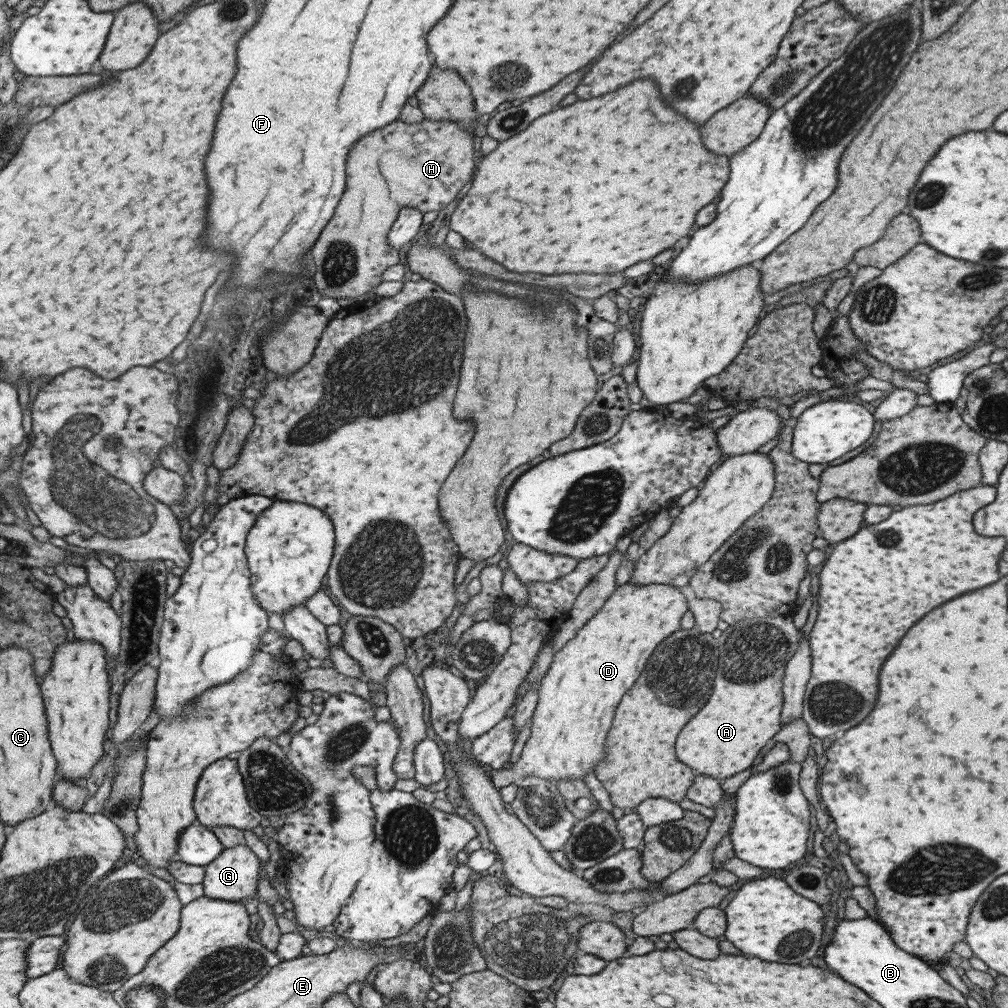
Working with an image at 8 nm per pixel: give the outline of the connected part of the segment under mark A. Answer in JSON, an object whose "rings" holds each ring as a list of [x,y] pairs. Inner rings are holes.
{"rings":[[[788,662],[778,666],[764,680],[734,684],[724,678],[724,664],[716,672],[714,692],[706,706],[684,726],[676,740],[676,759],[690,767],[697,775],[708,775],[723,781],[750,769],[760,750],[780,732],[782,700],[782,676]]]}

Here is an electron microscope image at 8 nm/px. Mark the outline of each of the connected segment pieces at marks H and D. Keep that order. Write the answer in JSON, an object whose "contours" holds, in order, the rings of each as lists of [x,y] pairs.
{"contours":[[[[424,118],[419,123],[406,124],[404,121],[396,120],[396,122],[387,124],[385,127],[380,128],[380,130],[374,130],[374,132],[371,132],[368,136],[362,136],[362,138],[352,146],[352,150],[350,150],[350,154],[348,154],[348,158],[346,158],[346,174],[350,176],[350,178],[346,180],[346,184],[348,184],[348,186],[346,186],[346,194],[344,194],[342,200],[338,202],[336,212],[334,212],[332,220],[328,222],[328,226],[324,226],[324,230],[322,230],[322,234],[320,234],[322,240],[320,240],[320,238],[316,240],[314,246],[318,246],[318,250],[312,248],[312,252],[310,252],[312,262],[314,262],[314,266],[316,266],[313,280],[316,284],[316,288],[318,288],[318,291],[322,294],[322,297],[333,298],[335,300],[354,299],[355,304],[365,305],[377,299],[376,297],[369,297],[369,292],[374,293],[376,287],[382,283],[381,277],[386,269],[401,262],[398,257],[398,250],[393,250],[393,248],[387,243],[388,231],[391,229],[396,217],[399,215],[400,209],[405,206],[411,206],[424,214],[425,212],[432,212],[432,210],[439,211],[441,208],[448,206],[448,204],[456,198],[456,195],[460,192],[462,186],[466,186],[466,184],[472,180],[474,171],[477,169],[478,164],[475,163],[476,159],[474,158],[475,150],[473,147],[473,137],[473,133],[469,130],[463,129],[456,121],[433,121]]],[[[632,581],[619,586],[606,600],[603,607],[598,610],[598,612],[586,622],[580,630],[572,637],[556,654],[554,655],[553,661],[551,662],[548,672],[543,676],[540,682],[539,689],[537,693],[539,694],[537,705],[535,706],[532,719],[532,726],[530,730],[530,736],[526,740],[526,746],[524,746],[524,751],[522,756],[516,764],[512,767],[505,768],[502,770],[496,770],[495,768],[490,768],[490,766],[481,763],[480,761],[474,760],[478,766],[482,766],[489,774],[492,776],[492,783],[495,788],[501,790],[503,787],[510,786],[511,784],[518,784],[521,780],[526,778],[526,776],[534,776],[534,778],[542,778],[542,780],[548,780],[548,782],[554,782],[558,784],[560,780],[578,780],[583,779],[586,774],[594,773],[596,766],[604,760],[604,740],[606,740],[606,734],[612,726],[612,718],[614,718],[614,710],[618,706],[618,702],[622,700],[622,696],[626,694],[626,690],[636,682],[636,678],[640,676],[640,672],[644,670],[644,666],[648,662],[652,653],[656,650],[656,647],[668,636],[674,634],[678,629],[680,629],[680,620],[682,616],[686,614],[689,610],[689,604],[687,603],[686,597],[680,592],[677,586],[669,584],[647,584],[647,585],[635,585]]]]}

